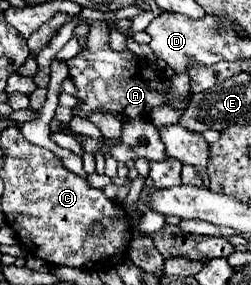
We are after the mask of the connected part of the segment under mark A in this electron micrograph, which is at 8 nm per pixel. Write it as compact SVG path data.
M95 21L89 25L89 33L85 37L85 43L81 43L81 51L67 61L69 75L73 79L73 85L77 87L75 97L81 105L73 109L73 115L87 119L93 111L111 113L121 123L127 123L131 119L145 119L149 121L149 115L159 105L171 105L173 109L185 109L189 105L189 97L185 99L169 99L171 81L163 77L159 71L155 71L153 65L141 61L131 51L113 51L109 47L109 25L103 21Z

